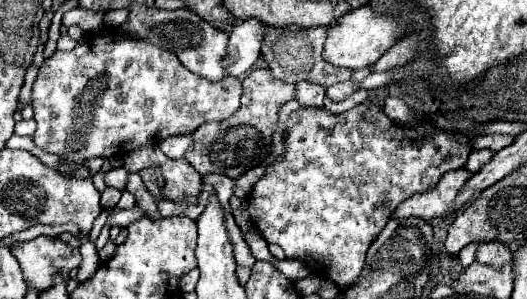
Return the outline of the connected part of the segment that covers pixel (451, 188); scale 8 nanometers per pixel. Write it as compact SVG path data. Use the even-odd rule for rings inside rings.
M467 168L447 172L431 192L415 194L415 196L407 198L407 202L401 202L395 210L395 216L397 218L419 216L419 218L425 218L425 220L447 216L455 208L457 192L465 186L465 182L471 176L473 174Z

